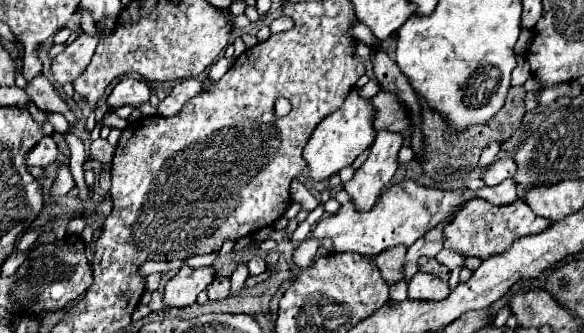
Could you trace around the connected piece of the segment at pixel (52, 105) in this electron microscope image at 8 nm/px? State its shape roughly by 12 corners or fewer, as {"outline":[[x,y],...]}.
{"outline":[[45,75],[27,83],[25,93],[43,111],[57,111],[69,123],[75,115]]}

